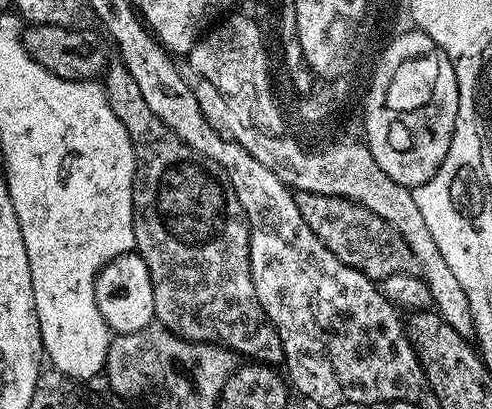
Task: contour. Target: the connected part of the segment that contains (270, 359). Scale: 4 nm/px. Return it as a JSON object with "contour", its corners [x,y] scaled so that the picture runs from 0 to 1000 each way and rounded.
{"contour":[[[242,149],[224,152],[215,161],[209,210],[213,235],[234,276],[234,286],[242,286],[242,296],[250,296],[250,306],[266,335],[266,355],[274,374],[274,394],[278,396],[278,423],[270,433],[270,557],[278,592],[274,614],[287,623],[307,667],[307,697],[315,716],[317,787],[329,800],[343,802],[354,819],[368,829],[388,831],[392,839],[449,841],[484,870],[512,885],[539,888],[547,895],[573,890],[579,873],[575,839],[567,826],[565,807],[551,792],[549,778],[537,763],[535,746],[528,743],[526,726],[520,724],[516,689],[510,687],[506,543],[500,538],[500,526],[494,521],[486,491],[474,479],[474,465],[465,460],[463,445],[427,406],[411,379],[396,374],[396,364],[382,359],[356,323],[339,315],[339,306],[331,306],[331,296],[323,296],[323,286],[315,286],[315,276],[307,276],[307,267],[299,267],[299,247],[291,247],[291,237],[283,227],[283,208],[274,208],[274,188],[266,188],[266,178],[258,178],[258,169]]]}

